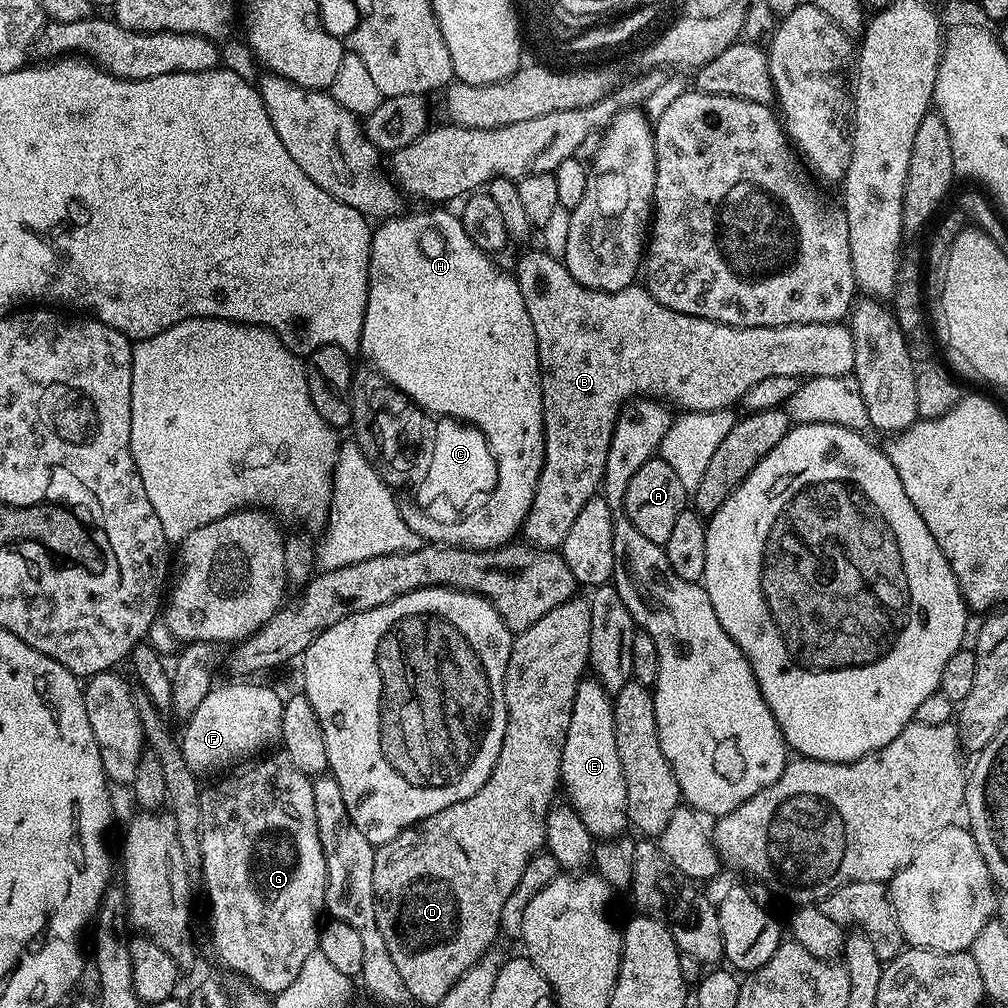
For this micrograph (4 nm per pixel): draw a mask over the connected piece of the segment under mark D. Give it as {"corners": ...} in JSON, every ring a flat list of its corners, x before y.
{"corners":[[582,598,567,600,562,606,554,606,534,626,519,633,512,641,510,662,506,666,504,679,504,693,506,694,506,738,502,742,502,750,498,754,498,762,490,774,490,778,478,790,478,794,470,794,462,802,454,802,454,806,446,806,446,810,438,810,438,814,430,814,430,818,420,820,402,834,398,834,390,842,379,845,374,854,374,918,378,922,378,930,382,930,382,938,386,938,386,950,390,950,390,958,394,958,394,966,402,982,406,982,406,990,413,1001,424,1006,430,1006,444,997,446,990,470,970,493,947,496,935,501,935,500,915,502,906,510,894,514,894,514,886,518,886,518,878,522,878,522,870,530,862,530,858,544,848,546,834,546,814,558,796,560,783,560,767,562,766,562,746,566,746,566,730,570,730,570,710,574,710,574,694,578,690,581,680,585,679,586,669,589,667,590,654,590,606,588,600]]}

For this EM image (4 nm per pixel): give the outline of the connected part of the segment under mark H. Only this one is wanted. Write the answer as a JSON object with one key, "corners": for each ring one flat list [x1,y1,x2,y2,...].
{"corners":[[436,206,433,212,416,212,413,216,397,214,381,223,372,234,370,250,370,278,368,279,368,297,366,298,366,314,362,322,362,338,360,352,367,363,377,368,395,388,399,388,411,403,423,408,425,412,436,418,451,417,464,421,477,428,488,440,489,448,497,462,497,484,491,493,483,497,481,508,473,507,465,511,459,518,450,521,435,521,427,511,416,504,415,499,399,501,402,522,420,536,421,541,430,544,445,544,455,548,470,550,490,550,511,545,512,540,524,527,524,520,530,514,530,506,534,502,534,490,538,486,538,478,544,465,544,411,542,410,542,386,540,385,540,363,538,362,538,346,534,338,534,326,530,322,530,314,526,310,526,302,520,293,520,287,511,271,503,272,495,264,493,257,483,252,474,242,470,242,470,234,462,226,459,215,455,211,443,212,443,207]]}

